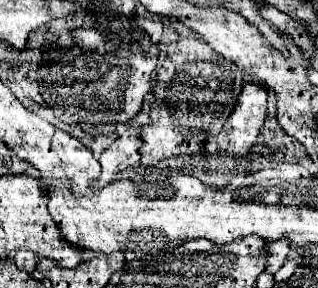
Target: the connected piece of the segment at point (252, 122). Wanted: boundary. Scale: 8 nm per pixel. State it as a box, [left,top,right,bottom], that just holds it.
[207,83,267,157]

